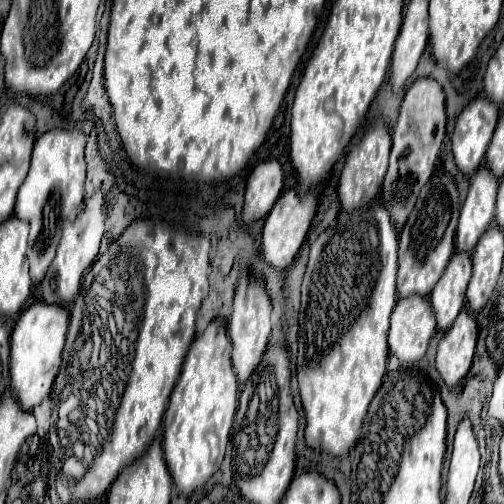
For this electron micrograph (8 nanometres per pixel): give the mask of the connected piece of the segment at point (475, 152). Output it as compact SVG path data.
M486 96L474 98L456 118L456 128L450 140L456 166L462 174L470 176L482 164L496 120L498 106L494 106Z

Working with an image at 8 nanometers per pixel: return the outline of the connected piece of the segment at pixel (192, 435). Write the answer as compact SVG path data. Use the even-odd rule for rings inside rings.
M218 320L210 322L208 328L190 344L164 414L164 458L176 490L184 496L200 488L218 470L230 438L232 418L238 406L238 378L232 368L230 354L232 346L226 326Z

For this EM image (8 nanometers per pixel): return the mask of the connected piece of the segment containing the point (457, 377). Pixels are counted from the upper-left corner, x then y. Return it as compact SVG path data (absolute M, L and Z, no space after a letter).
M464 308L444 338L438 342L436 368L446 386L456 386L472 366L478 326L468 308Z

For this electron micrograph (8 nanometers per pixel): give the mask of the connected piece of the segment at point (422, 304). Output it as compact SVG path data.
M422 296L400 298L390 320L388 346L400 362L416 362L436 332L436 314Z

